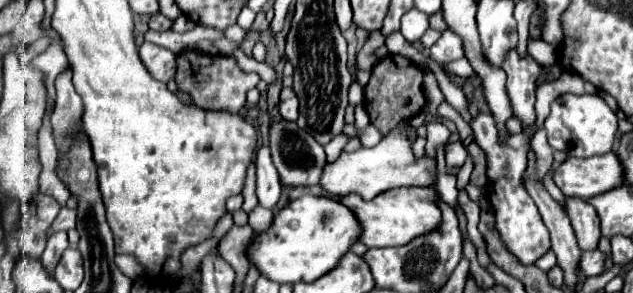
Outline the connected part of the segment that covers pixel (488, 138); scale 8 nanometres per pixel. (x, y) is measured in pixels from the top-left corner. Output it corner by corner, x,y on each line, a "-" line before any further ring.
478,113
476,117
472,117
470,127
474,131
476,143
486,151
486,157
488,157
488,197
492,201
492,207
496,209
498,233
506,241
506,247
524,265
532,265
532,263
536,263
538,257
542,257
550,249
548,229
546,229
544,221
540,221
540,213
520,181
522,173
526,169
526,157
530,151
528,145
532,141
532,135
538,131
538,125
532,123
520,135
512,135
504,145
500,145
496,141
496,125
494,125
490,113

